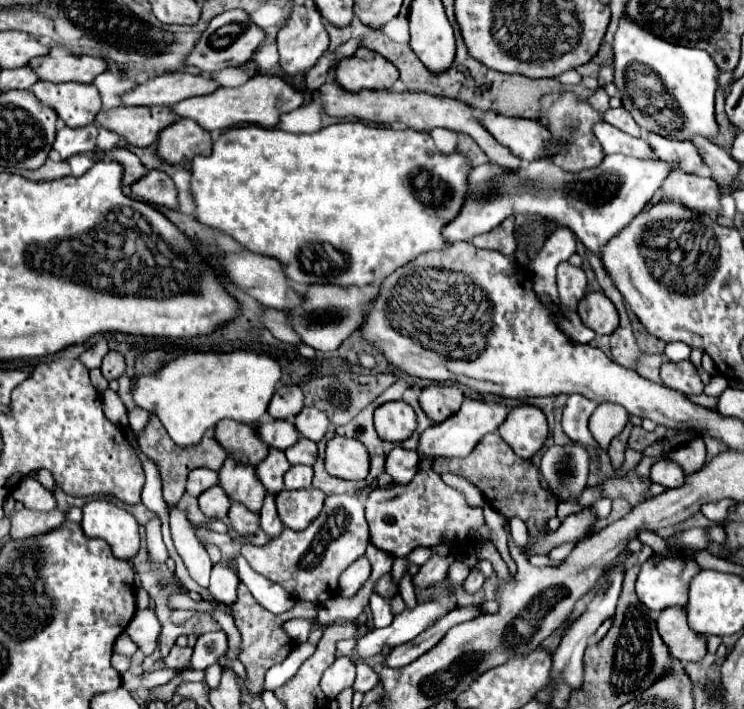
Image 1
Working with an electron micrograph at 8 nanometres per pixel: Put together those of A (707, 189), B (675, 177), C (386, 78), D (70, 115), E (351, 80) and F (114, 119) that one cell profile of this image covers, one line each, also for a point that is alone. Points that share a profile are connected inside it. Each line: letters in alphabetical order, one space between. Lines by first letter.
A B
C E
D
F

